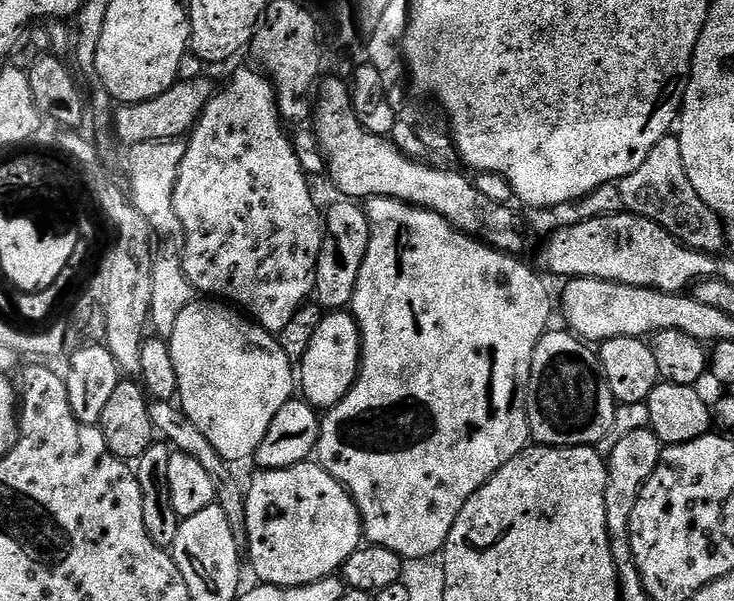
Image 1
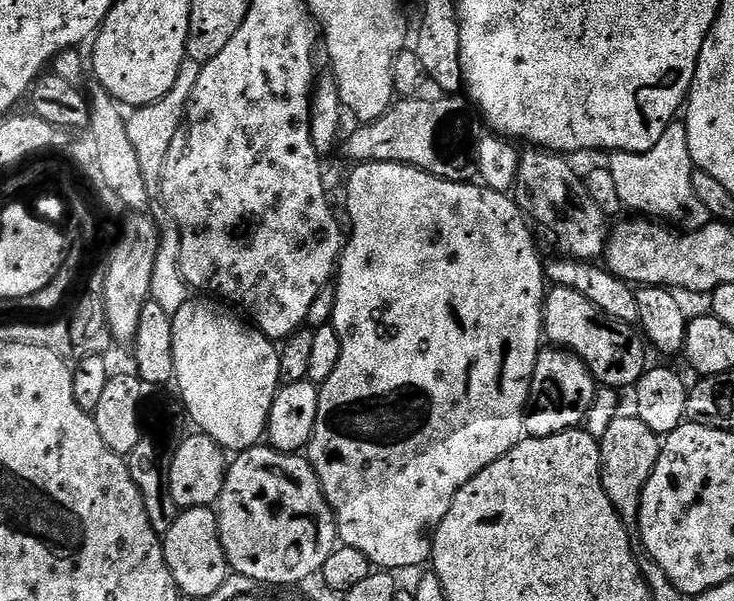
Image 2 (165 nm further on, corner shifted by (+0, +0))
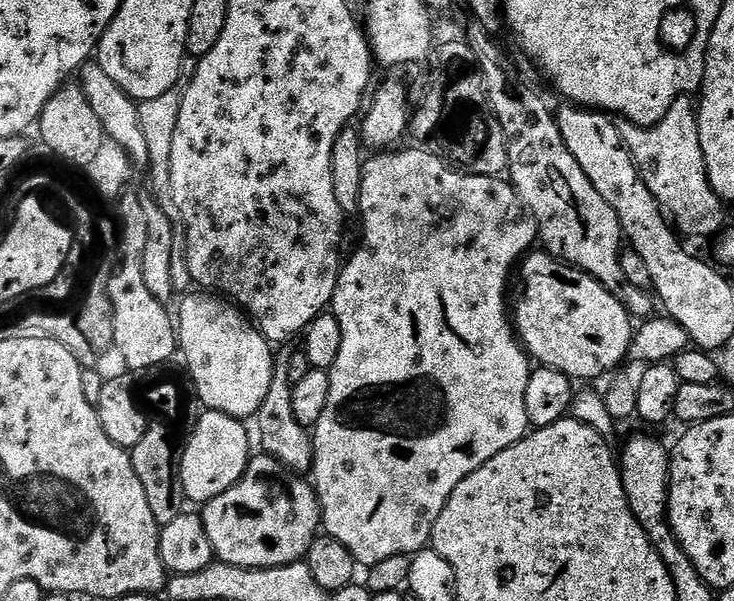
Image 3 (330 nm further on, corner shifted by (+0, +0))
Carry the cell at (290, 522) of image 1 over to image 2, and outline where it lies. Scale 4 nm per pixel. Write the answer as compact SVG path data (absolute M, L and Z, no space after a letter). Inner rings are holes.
M267 446L248 448L227 465L218 501L220 541L227 567L262 584L300 584L315 577L338 547L336 518L320 489L320 480L303 455L275 452Z

